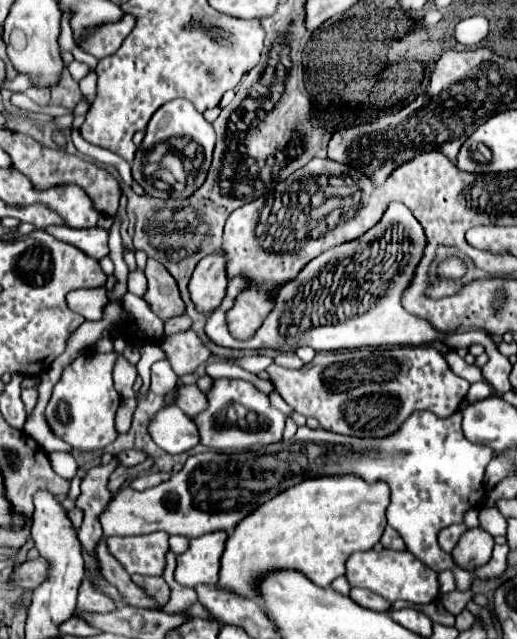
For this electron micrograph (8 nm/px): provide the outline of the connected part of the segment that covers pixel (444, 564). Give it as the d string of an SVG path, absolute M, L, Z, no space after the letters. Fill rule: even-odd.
M417 411L405 421L405 425L401 425L397 433L393 433L393 437L385 437L381 441L355 439L335 435L325 429L299 427L291 443L297 445L291 457L291 447L283 443L277 447L265 447L259 453L245 453L245 457L239 453L221 455L207 451L189 457L179 473L173 473L157 487L147 491L121 487L101 515L103 533L105 537L125 537L167 531L169 535L183 535L191 539L213 531L231 531L255 507L273 499L289 485L311 479L317 473L353 471L369 483L377 479L385 479L389 483L391 505L387 509L387 521L395 531L401 533L407 549L437 573L453 571L457 589L470 590L472 575L457 567L453 557L439 547L437 533L447 525L463 523L463 513L467 509L481 509L485 505L483 475L495 451L485 445L473 445L465 439L461 431L461 413L441 419L429 411ZM257 455L263 455L265 461L261 469L257 465ZM289 459L295 461L289 463Z

